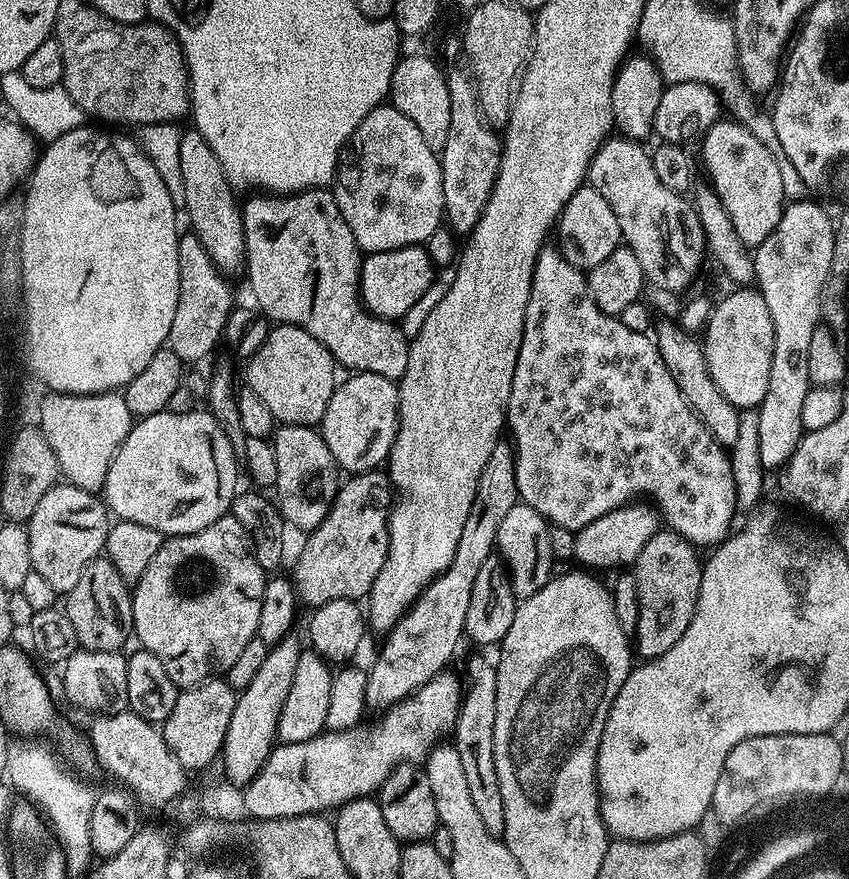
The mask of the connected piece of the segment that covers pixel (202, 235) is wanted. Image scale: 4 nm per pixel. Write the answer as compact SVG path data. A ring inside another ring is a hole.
M195 126L189 127L189 132L180 132L178 154L182 165L182 186L186 190L182 208L183 211L188 211L188 220L192 223L191 231L199 237L207 255L210 254L217 260L217 265L236 264L239 260L241 263L245 255L246 221L241 201L236 201L236 196L232 193L233 181L228 179L222 162L218 162L218 154L210 150L210 142L206 142L206 138Z

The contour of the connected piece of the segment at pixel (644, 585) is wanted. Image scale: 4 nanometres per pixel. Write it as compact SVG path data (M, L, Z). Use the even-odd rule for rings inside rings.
M661 530L642 546L642 554L634 561L636 568L636 622L634 648L641 657L651 658L666 654L690 626L694 610L698 606L698 594L702 586L704 569L702 560L696 557L697 545L675 530Z

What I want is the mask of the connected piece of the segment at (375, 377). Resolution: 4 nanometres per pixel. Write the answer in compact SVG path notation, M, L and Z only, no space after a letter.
M356 370L349 376L352 376L349 380L341 379L337 383L318 428L326 446L330 446L330 454L336 456L337 465L345 473L364 474L369 471L367 468L376 468L379 464L381 467L392 452L392 443L400 430L400 389L397 381L391 380L391 375L383 372Z

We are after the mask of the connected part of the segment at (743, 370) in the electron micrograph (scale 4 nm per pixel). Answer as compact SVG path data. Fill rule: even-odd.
M740 286L729 296L715 301L711 309L706 327L703 329L702 347L709 374L718 390L737 410L752 410L764 401L764 395L770 382L770 366L774 358L774 318L770 316L770 306L766 304L763 293L752 286Z

